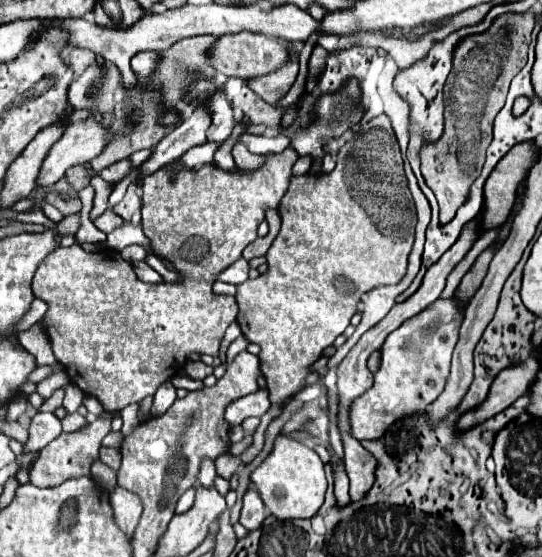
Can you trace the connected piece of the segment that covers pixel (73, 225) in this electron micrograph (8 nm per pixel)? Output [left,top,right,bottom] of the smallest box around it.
[57,213,79,233]

